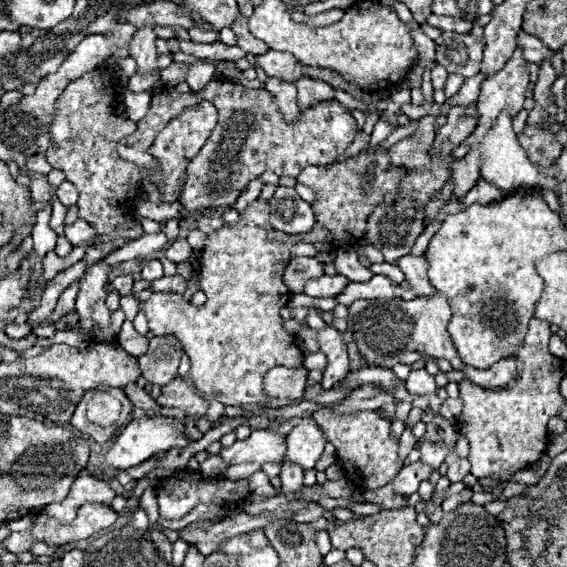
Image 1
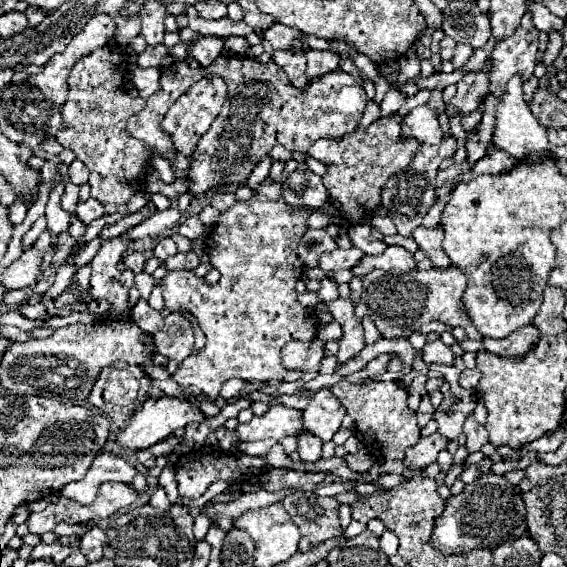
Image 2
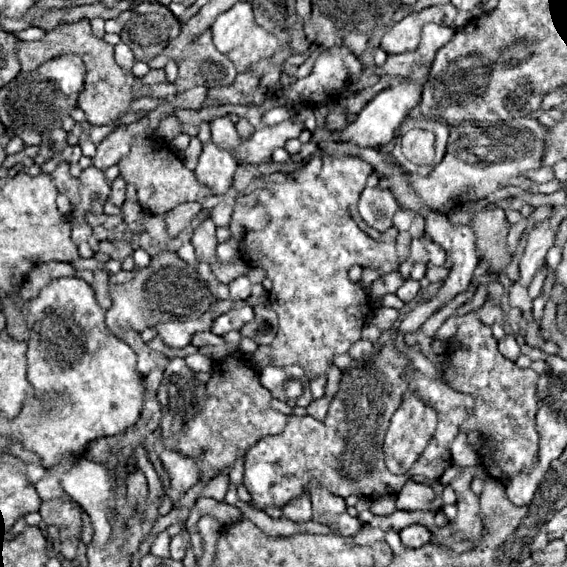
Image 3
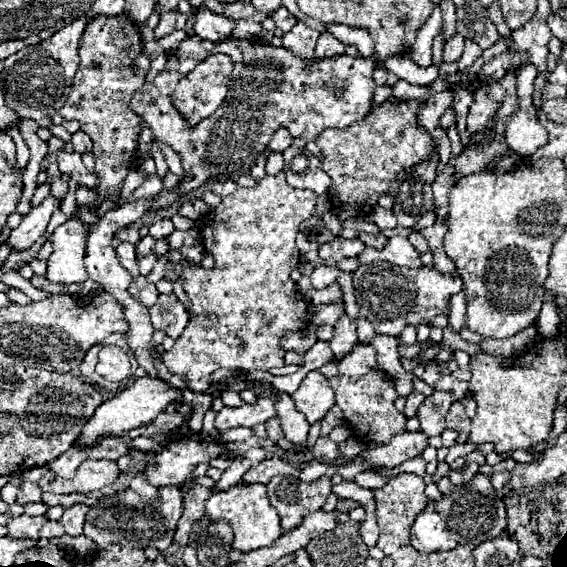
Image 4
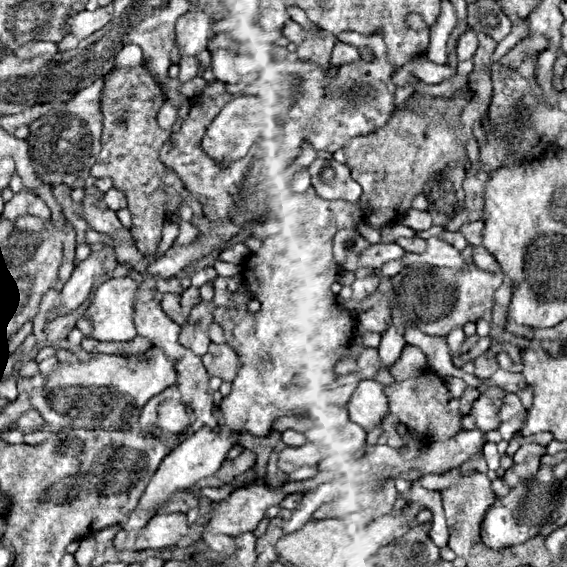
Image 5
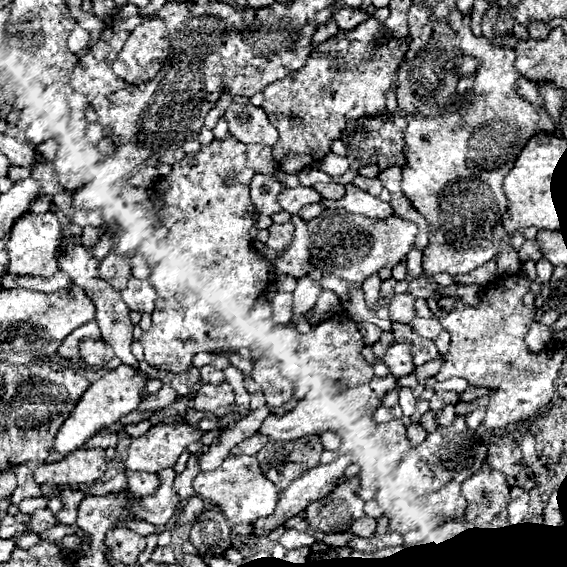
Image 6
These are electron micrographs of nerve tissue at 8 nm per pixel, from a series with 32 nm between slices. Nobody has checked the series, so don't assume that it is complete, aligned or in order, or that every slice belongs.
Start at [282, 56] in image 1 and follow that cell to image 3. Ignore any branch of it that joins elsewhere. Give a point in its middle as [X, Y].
[344, 524]

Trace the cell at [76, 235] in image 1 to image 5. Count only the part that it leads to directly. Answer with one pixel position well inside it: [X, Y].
[106, 221]

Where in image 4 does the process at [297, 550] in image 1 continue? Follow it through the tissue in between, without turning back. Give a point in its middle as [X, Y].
[295, 500]

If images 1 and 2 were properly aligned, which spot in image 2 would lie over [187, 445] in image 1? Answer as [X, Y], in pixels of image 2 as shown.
[205, 421]

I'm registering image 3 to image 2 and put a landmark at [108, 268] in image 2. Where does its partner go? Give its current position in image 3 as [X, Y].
[458, 260]

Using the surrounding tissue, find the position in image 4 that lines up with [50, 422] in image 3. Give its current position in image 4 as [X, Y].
[543, 202]

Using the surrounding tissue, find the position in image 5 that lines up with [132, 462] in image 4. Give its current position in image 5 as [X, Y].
[201, 512]

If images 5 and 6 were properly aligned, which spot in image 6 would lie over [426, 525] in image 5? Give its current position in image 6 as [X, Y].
[352, 482]

